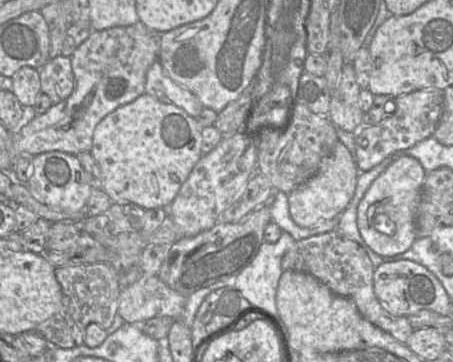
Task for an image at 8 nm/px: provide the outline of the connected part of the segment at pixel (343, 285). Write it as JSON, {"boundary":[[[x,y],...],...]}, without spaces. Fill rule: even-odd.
{"boundary":[[[341,231],[311,236],[299,241],[284,254],[281,260],[283,271],[294,270],[308,273],[325,284],[332,292],[354,301],[359,313],[370,323],[405,344],[414,329],[407,317],[393,315],[377,298],[374,292],[374,266],[365,250]]]}

